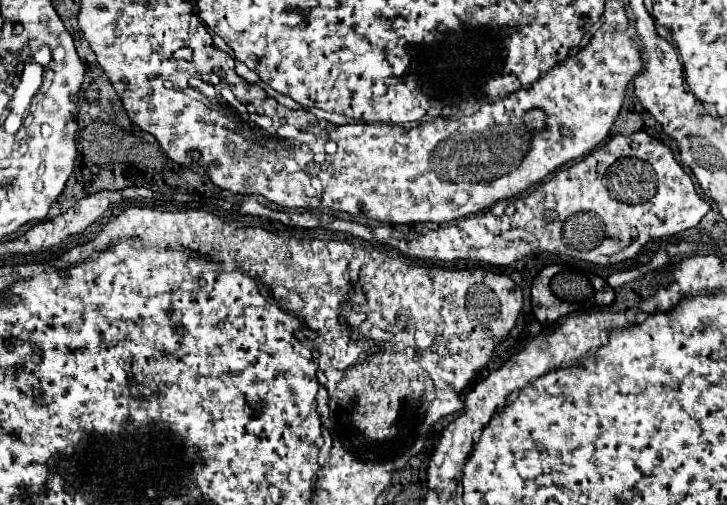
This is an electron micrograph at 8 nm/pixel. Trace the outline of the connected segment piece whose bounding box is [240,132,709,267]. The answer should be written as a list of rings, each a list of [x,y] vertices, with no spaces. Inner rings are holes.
[[[645,132],[613,136],[607,144],[593,150],[593,154],[565,170],[559,170],[551,180],[543,182],[527,196],[498,202],[473,218],[439,226],[435,230],[411,230],[409,234],[397,232],[391,226],[369,228],[317,212],[286,215],[284,211],[272,210],[253,199],[243,202],[240,212],[242,215],[277,220],[286,226],[291,220],[291,226],[299,228],[329,228],[335,222],[335,230],[339,232],[347,232],[363,240],[387,242],[407,256],[435,258],[443,262],[481,260],[485,264],[504,267],[523,257],[536,255],[539,250],[559,252],[565,256],[577,254],[579,260],[601,266],[619,264],[633,258],[653,238],[673,236],[697,226],[709,212],[709,204],[693,190],[689,174],[677,164],[673,152],[659,140],[649,138]],[[603,188],[607,188],[607,196],[583,196],[583,192],[603,192]],[[627,200],[631,200],[635,208],[627,208]]]

